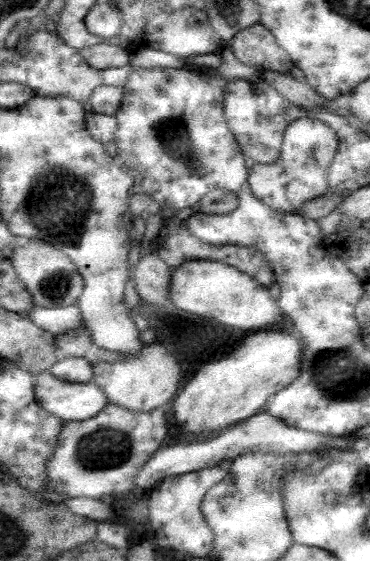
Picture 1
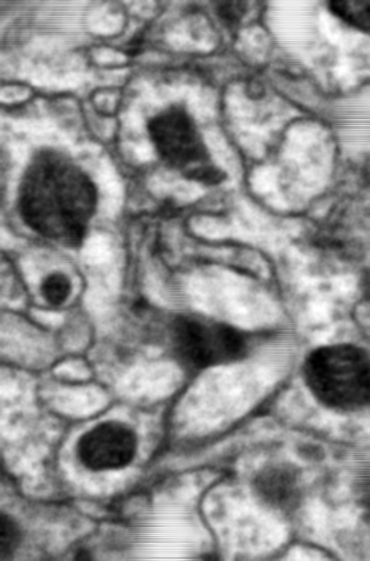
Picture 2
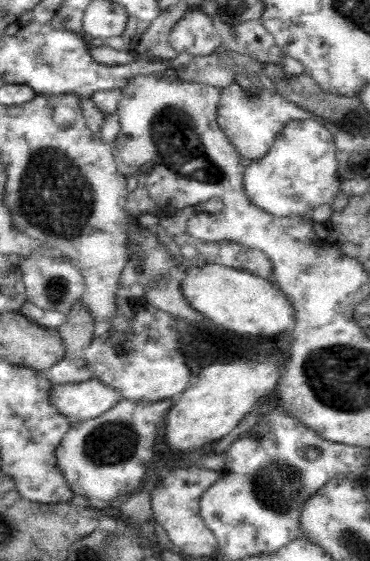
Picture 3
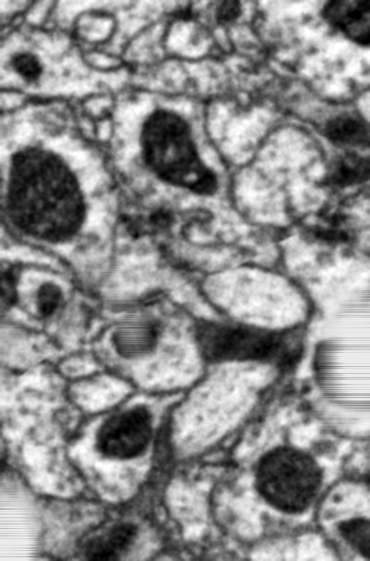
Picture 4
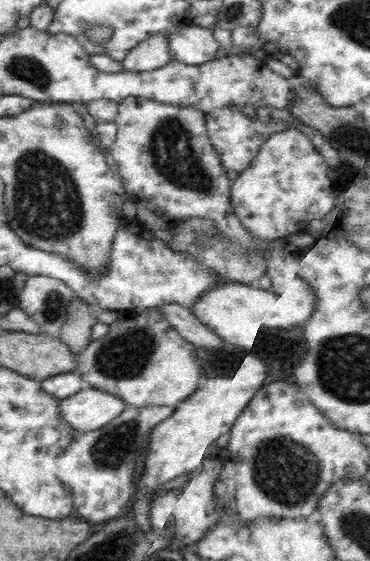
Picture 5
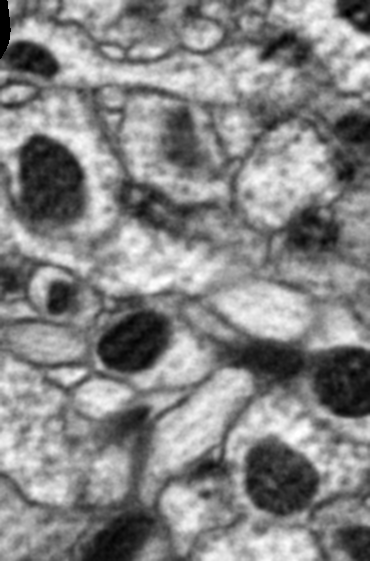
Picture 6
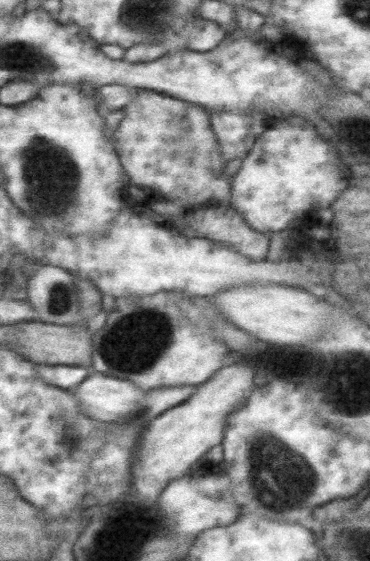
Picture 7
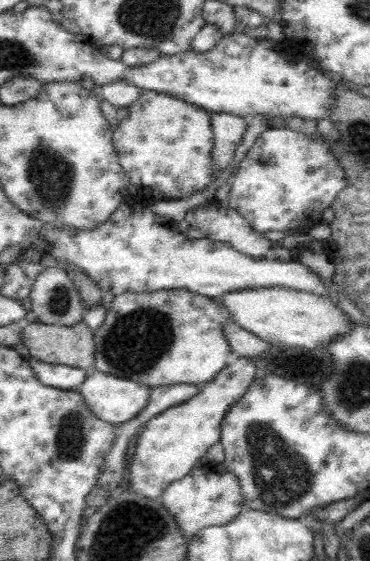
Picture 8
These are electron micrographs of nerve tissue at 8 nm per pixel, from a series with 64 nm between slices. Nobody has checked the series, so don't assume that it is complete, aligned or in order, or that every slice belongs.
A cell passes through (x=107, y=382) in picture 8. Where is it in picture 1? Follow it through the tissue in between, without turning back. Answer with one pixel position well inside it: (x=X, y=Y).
(x=69, y=402)

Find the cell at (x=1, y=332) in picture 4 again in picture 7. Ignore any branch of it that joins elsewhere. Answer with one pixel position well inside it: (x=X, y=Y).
(x=70, y=345)

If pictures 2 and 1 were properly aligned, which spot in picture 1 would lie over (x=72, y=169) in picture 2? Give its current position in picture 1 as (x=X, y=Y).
(x=72, y=169)

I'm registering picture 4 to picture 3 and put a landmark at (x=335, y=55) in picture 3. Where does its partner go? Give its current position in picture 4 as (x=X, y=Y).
(x=326, y=61)

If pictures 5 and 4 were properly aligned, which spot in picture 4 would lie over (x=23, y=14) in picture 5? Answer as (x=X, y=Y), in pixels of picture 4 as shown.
(x=20, y=8)

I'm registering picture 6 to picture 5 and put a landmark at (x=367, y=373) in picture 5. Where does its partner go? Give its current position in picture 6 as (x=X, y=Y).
(x=361, y=385)

